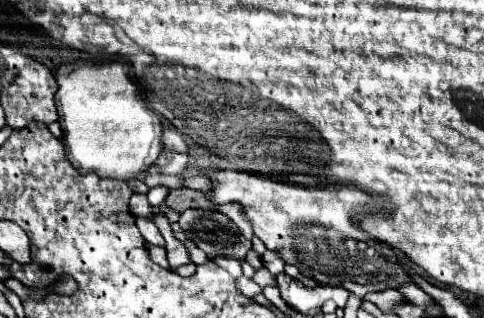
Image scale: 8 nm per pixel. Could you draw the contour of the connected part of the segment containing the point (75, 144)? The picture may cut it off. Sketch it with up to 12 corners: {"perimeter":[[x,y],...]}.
{"perimeter":[[119,61],[55,73],[81,173],[135,179],[163,150]]}

